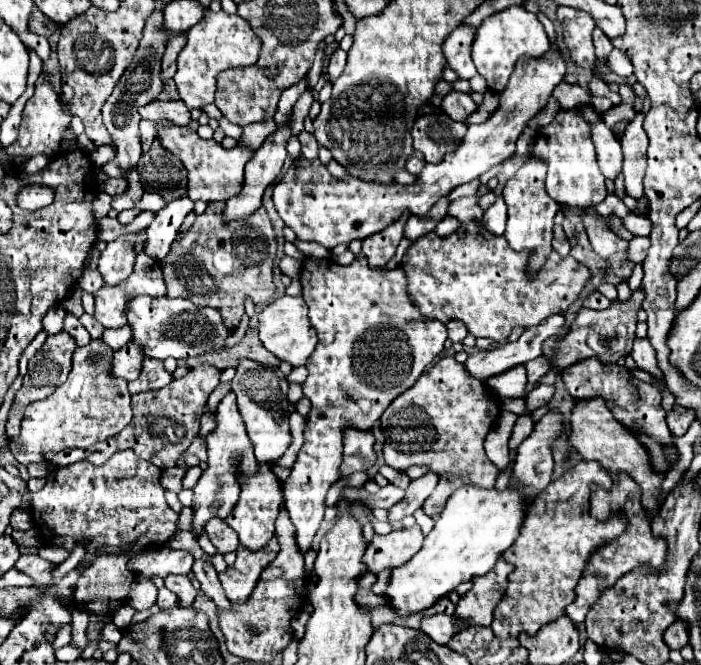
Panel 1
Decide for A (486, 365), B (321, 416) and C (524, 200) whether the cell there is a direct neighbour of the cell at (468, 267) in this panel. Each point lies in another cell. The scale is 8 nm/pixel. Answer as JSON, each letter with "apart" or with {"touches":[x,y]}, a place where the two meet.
{"A":{"touches":[543,319]},"B":{"touches":[417,305]},"C":{"touches":[527,259]}}

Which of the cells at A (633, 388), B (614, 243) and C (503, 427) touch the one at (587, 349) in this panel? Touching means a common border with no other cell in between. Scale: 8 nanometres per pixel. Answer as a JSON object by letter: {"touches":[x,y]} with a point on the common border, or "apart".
{"A":{"touches":[589,358]},"B":"apart","C":"apart"}

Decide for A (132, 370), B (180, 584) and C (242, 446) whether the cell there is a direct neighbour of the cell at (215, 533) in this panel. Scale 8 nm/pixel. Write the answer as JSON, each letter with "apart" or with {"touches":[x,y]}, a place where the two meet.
{"A":"apart","B":"apart","C":{"touches":[212,518]}}

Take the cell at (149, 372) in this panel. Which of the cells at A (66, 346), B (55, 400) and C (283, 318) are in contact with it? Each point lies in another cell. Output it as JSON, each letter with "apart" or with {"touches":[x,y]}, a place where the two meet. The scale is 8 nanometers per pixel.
{"A":"apart","B":{"touches":[127,388]},"C":"apart"}

